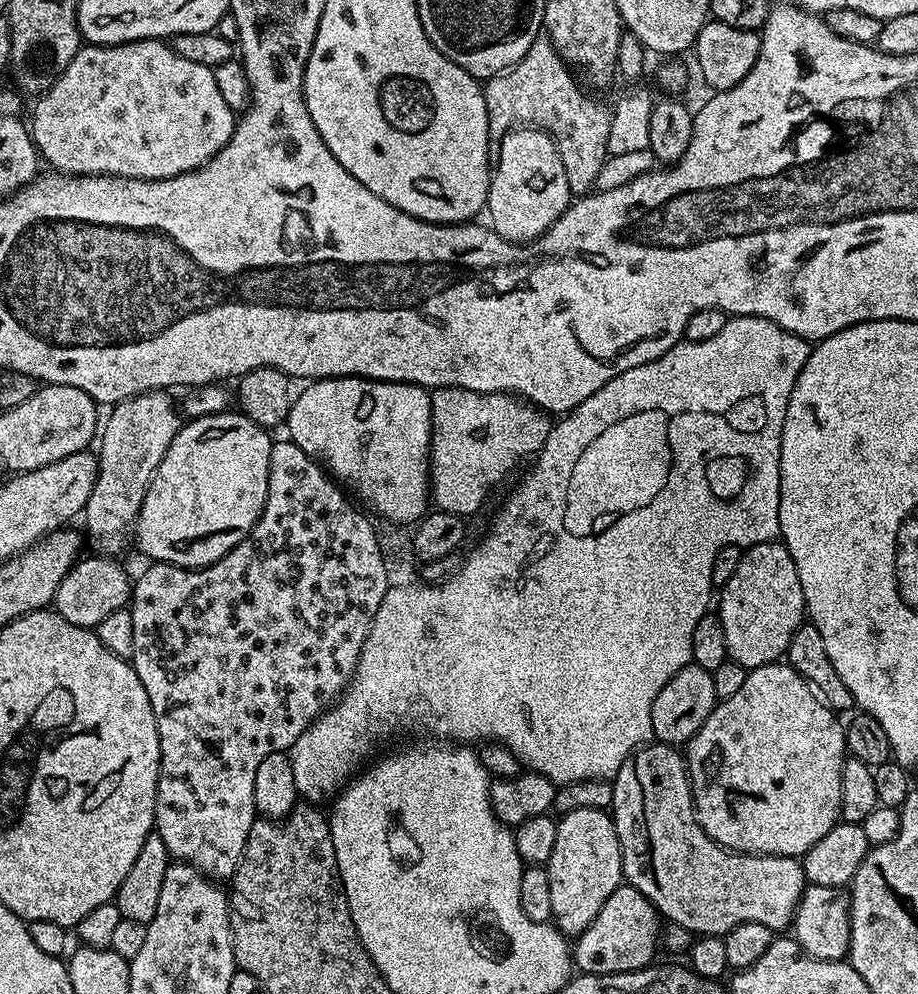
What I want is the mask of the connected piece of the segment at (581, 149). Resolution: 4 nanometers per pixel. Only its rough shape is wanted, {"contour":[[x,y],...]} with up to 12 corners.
{"contour":[[551,40],[483,85],[488,135],[548,133],[573,197],[596,188],[612,113]]}

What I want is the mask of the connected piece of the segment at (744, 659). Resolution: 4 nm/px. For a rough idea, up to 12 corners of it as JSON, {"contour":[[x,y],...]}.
{"contour":[[780,542],[753,544],[722,586],[728,659],[777,663],[806,620]]}

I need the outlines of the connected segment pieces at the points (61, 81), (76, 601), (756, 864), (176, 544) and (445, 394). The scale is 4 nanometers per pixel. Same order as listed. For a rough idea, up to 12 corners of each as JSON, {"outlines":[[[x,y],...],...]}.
{"outlines":[[[159,40],[88,44],[32,141],[69,176],[165,180],[237,117]],[[77,559],[55,611],[79,628],[125,607],[133,581],[115,559]],[[637,748],[612,780],[623,879],[665,921],[783,933],[794,856],[704,833],[685,757]],[[189,419],[148,483],[134,544],[205,568],[258,522],[269,429]],[[438,388],[430,496],[471,517],[553,421],[506,392]]]}

